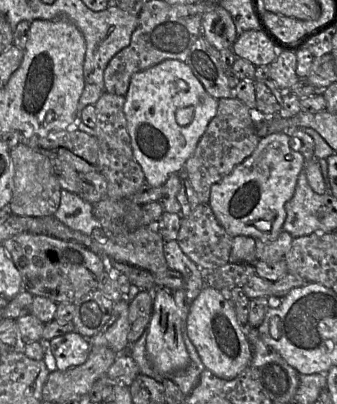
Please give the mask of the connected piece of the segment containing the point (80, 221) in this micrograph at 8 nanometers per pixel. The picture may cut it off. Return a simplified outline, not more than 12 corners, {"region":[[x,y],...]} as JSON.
{"region":[[65,189],[54,217],[91,235],[101,222],[93,204]]}

